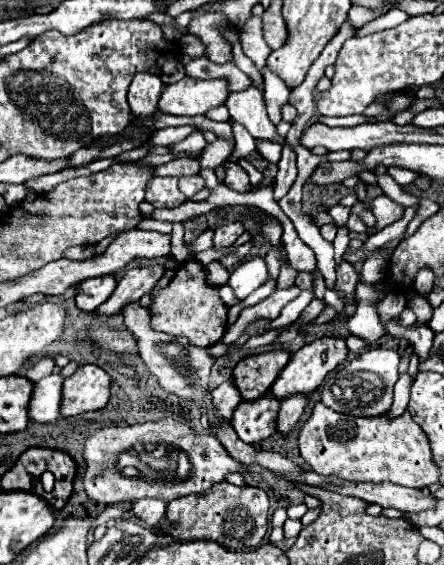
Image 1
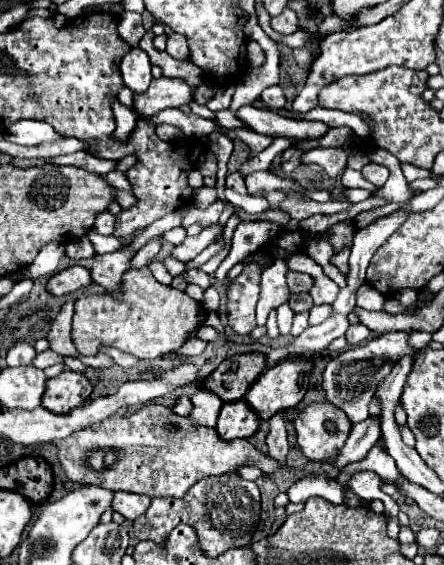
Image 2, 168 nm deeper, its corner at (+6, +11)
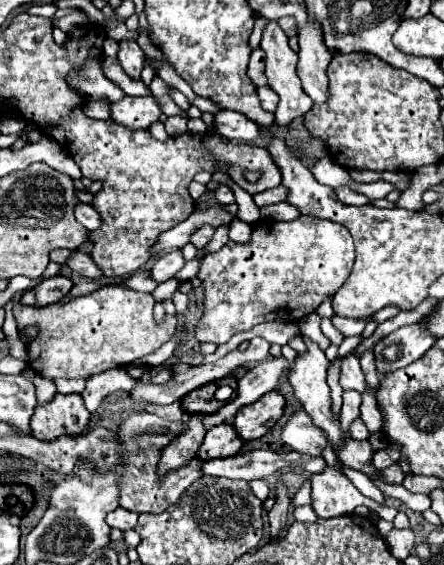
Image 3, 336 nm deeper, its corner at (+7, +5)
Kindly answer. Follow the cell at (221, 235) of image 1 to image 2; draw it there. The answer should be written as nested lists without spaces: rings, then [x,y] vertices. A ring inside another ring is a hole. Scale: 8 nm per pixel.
[[[216,223],[216,225],[212,225],[212,227],[202,229],[202,233],[196,235],[196,237],[186,237],[180,245],[174,247],[174,251],[172,251],[170,257],[178,259],[178,261],[182,261],[182,263],[194,259],[200,251],[204,251],[204,249],[216,239],[216,235],[220,235],[220,231],[222,231],[222,229],[220,229],[218,223]]]

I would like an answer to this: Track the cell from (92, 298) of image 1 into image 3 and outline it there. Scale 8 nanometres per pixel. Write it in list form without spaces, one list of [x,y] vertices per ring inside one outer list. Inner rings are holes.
[[[55,275],[39,285],[35,285],[33,289],[25,291],[21,297],[23,305],[31,305],[31,307],[43,307],[43,305],[53,305],[59,303],[67,297],[67,293],[71,291],[73,283],[69,277],[63,275]]]

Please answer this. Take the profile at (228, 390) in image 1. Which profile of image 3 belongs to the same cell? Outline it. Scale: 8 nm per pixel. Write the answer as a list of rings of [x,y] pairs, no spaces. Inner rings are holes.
[[[189,415],[189,419],[191,419],[191,427],[187,427],[187,431],[179,435],[179,439],[173,439],[163,449],[161,463],[159,463],[159,475],[185,465],[189,459],[197,455],[197,449],[201,447],[207,431],[203,431],[203,415]]]

